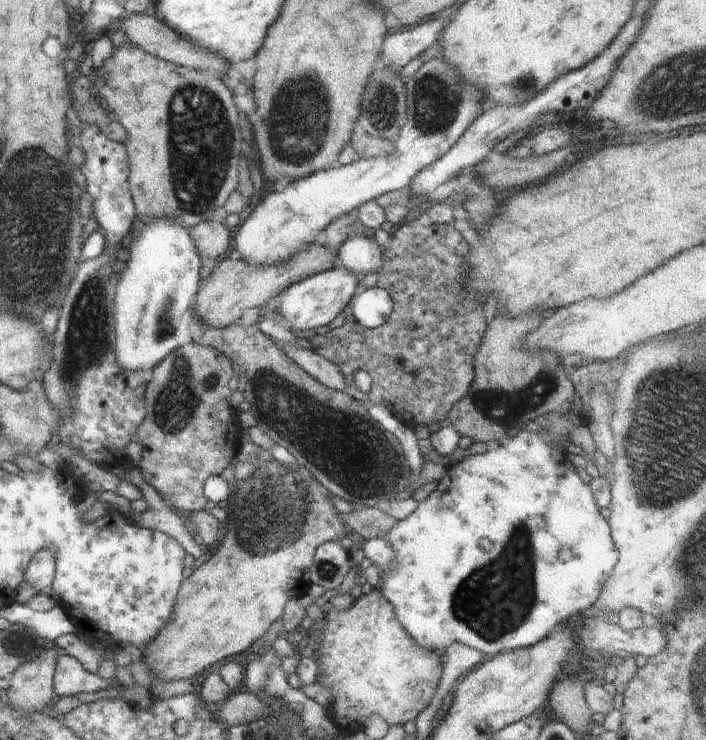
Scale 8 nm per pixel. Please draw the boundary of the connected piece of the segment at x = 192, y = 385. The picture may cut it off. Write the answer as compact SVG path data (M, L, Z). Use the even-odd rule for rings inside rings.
M186 341L148 373L144 392L146 414L136 431L136 441L142 444L142 458L134 465L140 470L144 480L180 514L209 510L210 502L203 489L206 479L222 474L240 448L242 428L237 413L230 405L233 391L229 388L229 382L235 374L227 356L215 348Z

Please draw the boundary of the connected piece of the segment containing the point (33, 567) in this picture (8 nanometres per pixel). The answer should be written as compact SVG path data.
M42 548L30 561L25 570L23 580L26 580L32 588L41 593L44 588L49 588L53 583L56 570L56 550L54 548Z

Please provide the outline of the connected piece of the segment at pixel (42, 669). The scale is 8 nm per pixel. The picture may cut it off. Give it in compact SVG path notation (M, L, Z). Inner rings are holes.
M57 647L46 650L40 658L22 664L10 675L9 688L2 696L16 712L20 712L20 716L26 718L34 712L49 713L57 700L53 676L59 653Z

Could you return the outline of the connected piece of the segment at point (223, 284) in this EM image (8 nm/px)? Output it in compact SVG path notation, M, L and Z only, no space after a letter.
M310 244L310 248L298 252L298 256L290 258L286 264L260 266L242 260L238 252L230 251L218 267L201 280L194 298L191 316L199 318L204 326L210 328L226 328L240 321L245 310L264 305L271 296L280 296L285 289L306 280L309 276L334 268L337 250L328 246Z

